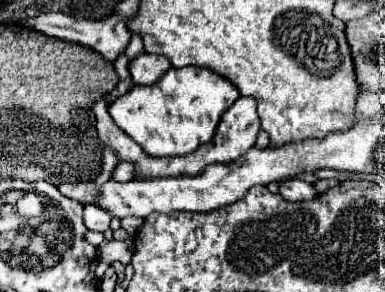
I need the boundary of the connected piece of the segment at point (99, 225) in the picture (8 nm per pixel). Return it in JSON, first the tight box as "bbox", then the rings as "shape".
{"bbox":[85,204,111,232],"shape":[[[85,204],[85,226],[89,230],[105,232],[109,230],[109,222],[111,222],[111,216],[105,210],[95,208],[93,204]]]}

